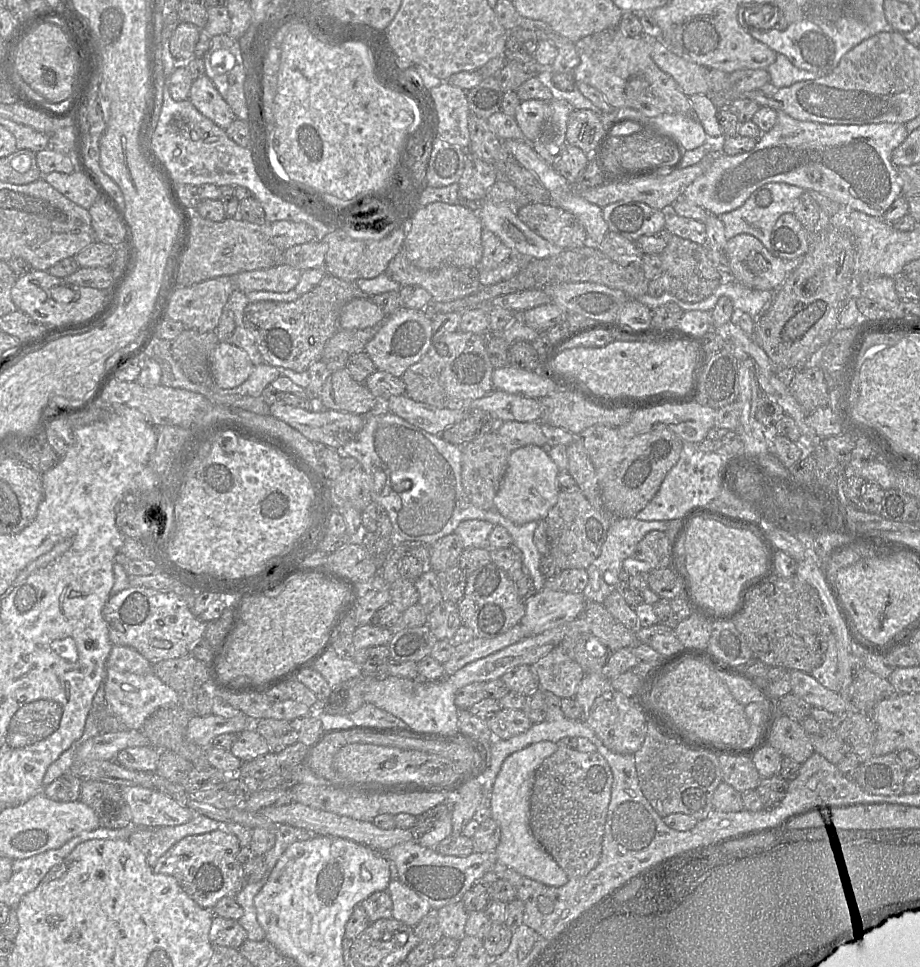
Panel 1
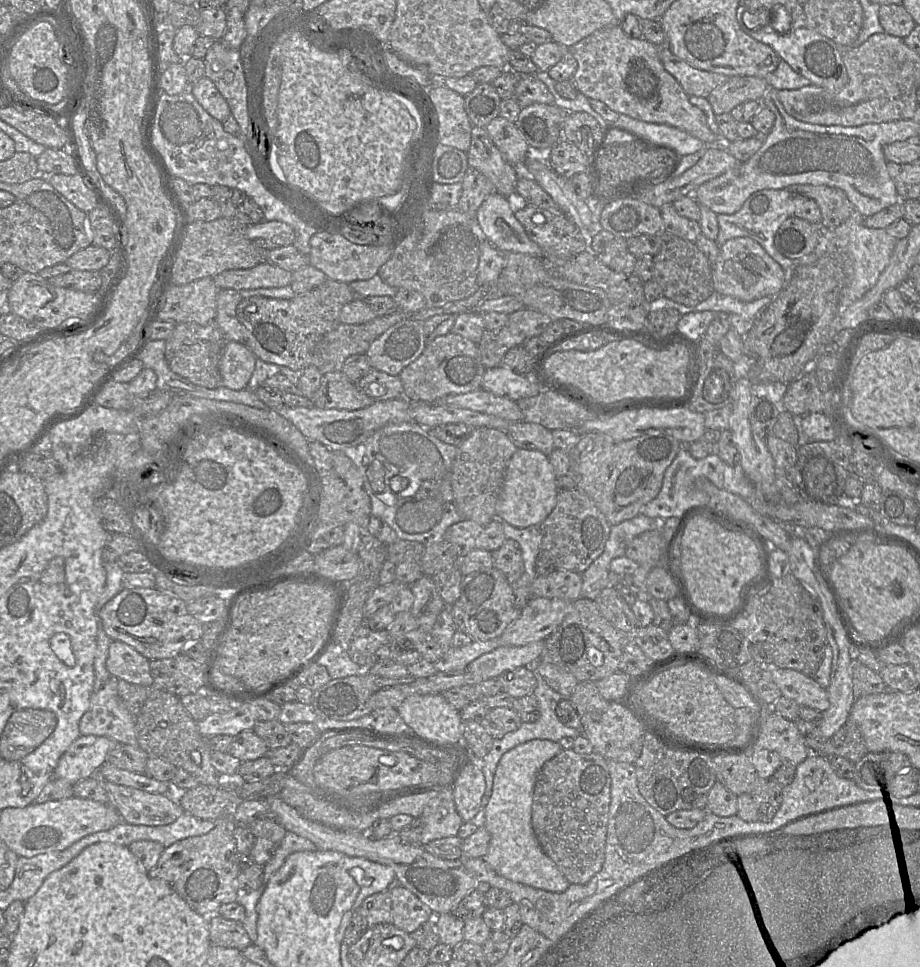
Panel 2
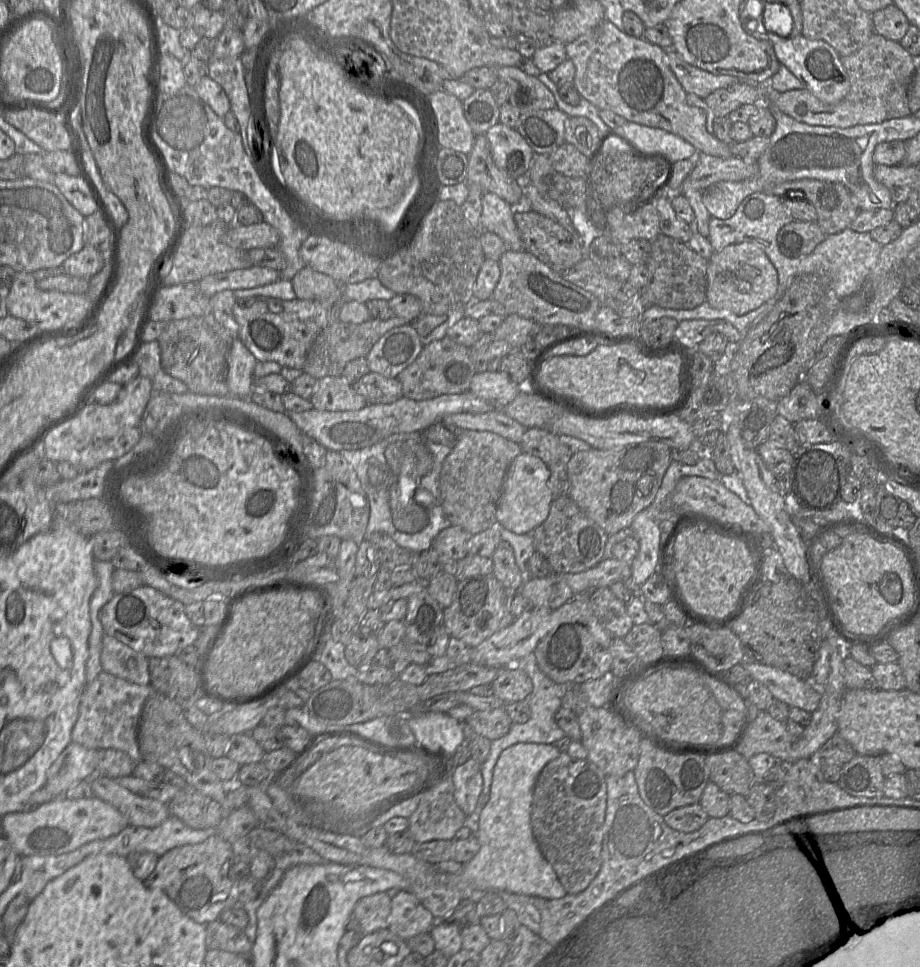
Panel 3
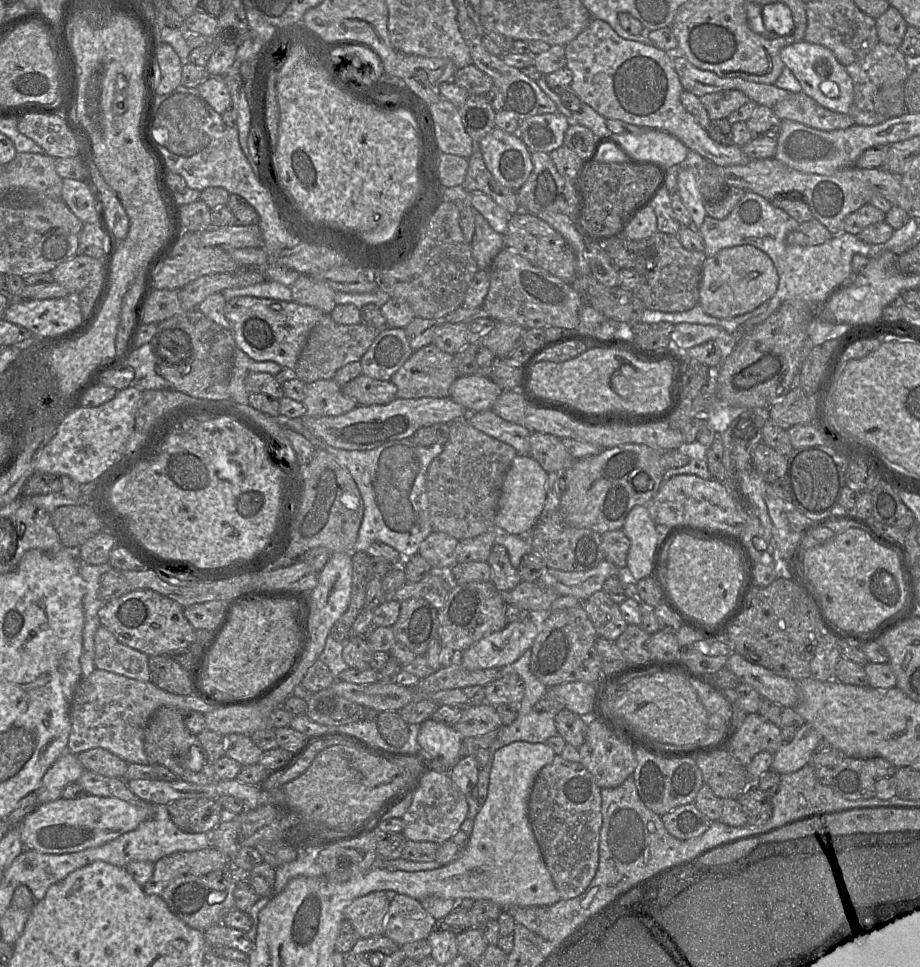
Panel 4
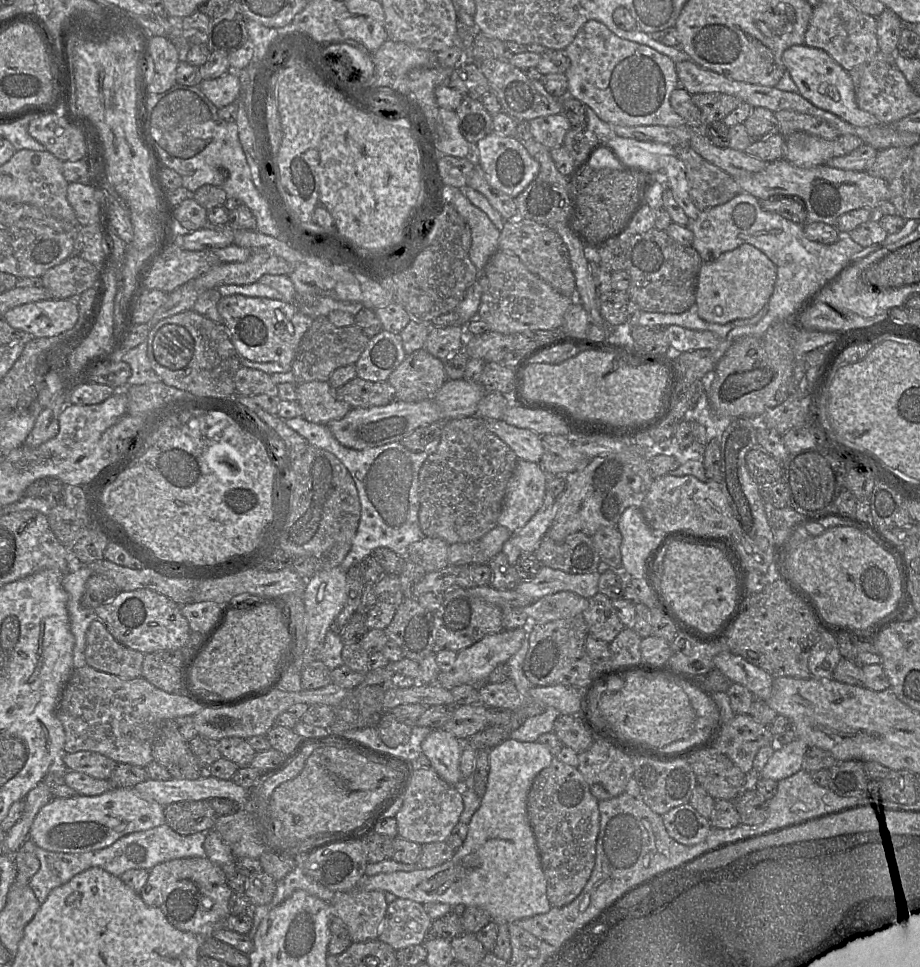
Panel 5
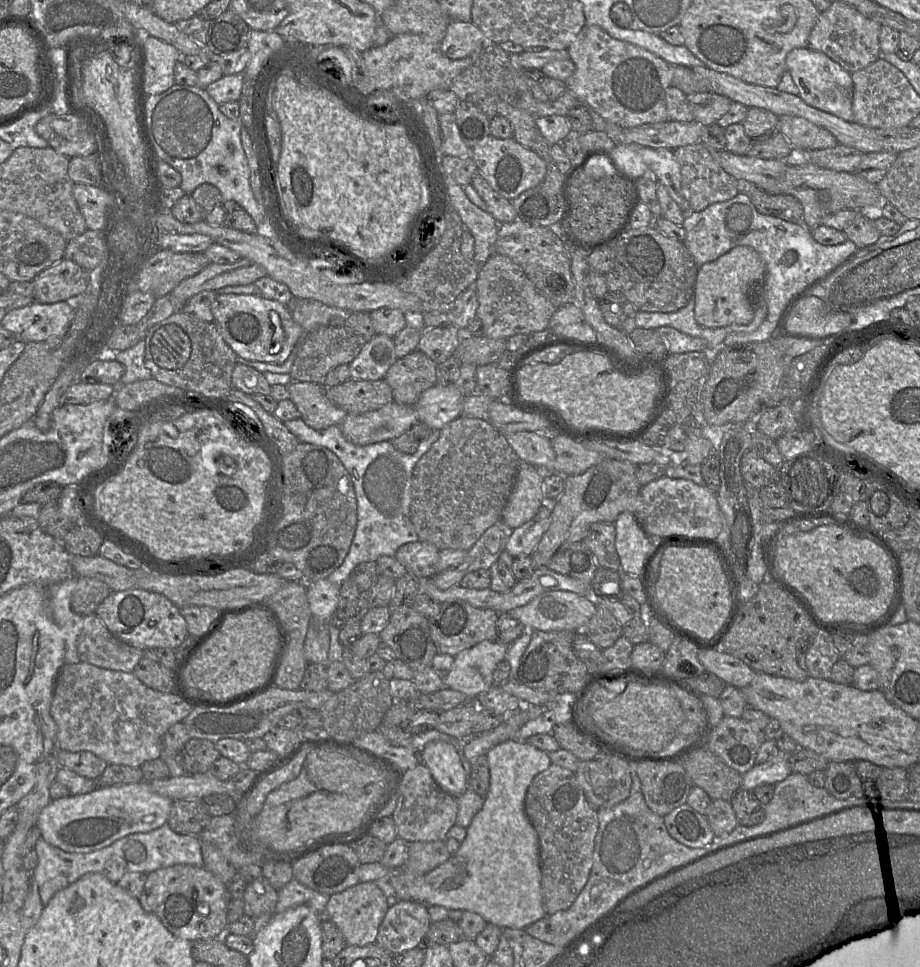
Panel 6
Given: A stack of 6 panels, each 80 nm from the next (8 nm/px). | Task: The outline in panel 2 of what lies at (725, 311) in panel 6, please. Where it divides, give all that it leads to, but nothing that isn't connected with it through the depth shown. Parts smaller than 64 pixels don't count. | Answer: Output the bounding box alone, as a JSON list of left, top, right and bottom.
[712,237,785,302]

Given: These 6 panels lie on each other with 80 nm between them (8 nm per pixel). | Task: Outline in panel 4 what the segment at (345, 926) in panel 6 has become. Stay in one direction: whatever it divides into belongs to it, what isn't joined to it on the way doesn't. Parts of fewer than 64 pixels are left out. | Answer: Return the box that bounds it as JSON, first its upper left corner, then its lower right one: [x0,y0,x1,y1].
[344,891,389,938]

